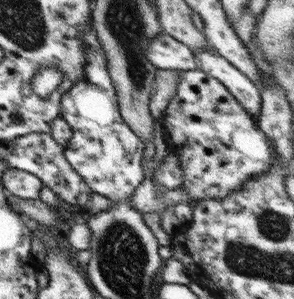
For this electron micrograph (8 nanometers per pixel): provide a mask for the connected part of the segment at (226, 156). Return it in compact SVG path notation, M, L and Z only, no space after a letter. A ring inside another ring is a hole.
M199 68L179 73L176 95L162 117L170 155L176 155L184 170L185 181L180 189L188 192L191 204L206 198L226 198L258 174L268 172L278 162L278 155L256 119L223 83Z

